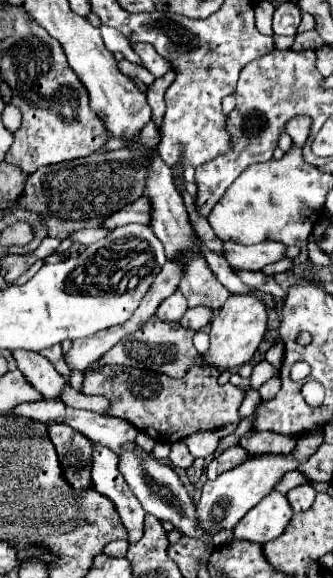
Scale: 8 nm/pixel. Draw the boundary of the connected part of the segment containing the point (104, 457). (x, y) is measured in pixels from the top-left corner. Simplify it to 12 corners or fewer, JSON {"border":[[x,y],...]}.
{"border":[[94,444],[94,488],[110,498],[136,542],[144,508],[118,470],[118,456]]}

